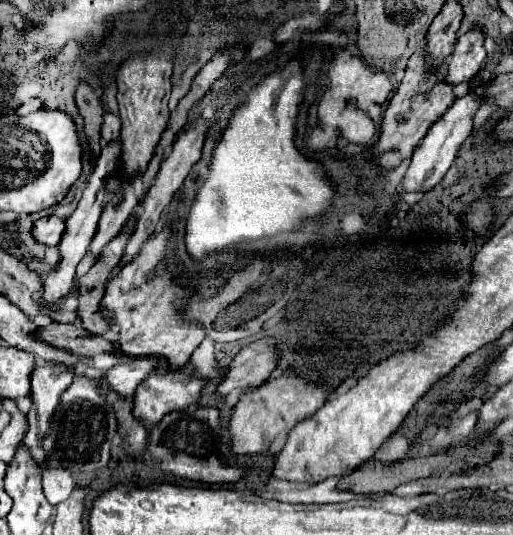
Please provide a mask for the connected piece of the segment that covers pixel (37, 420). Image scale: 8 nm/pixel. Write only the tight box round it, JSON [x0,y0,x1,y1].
[24,368,74,470]

